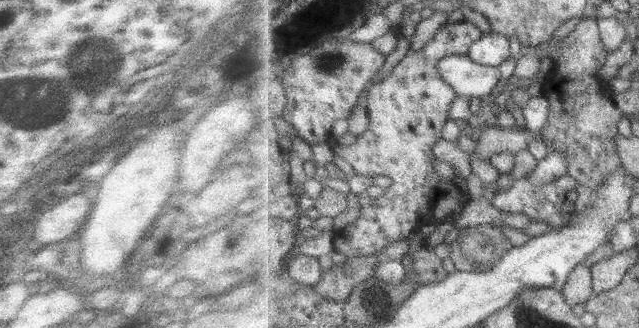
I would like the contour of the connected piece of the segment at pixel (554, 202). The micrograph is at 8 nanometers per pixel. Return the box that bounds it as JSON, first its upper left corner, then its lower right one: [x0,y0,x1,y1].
[493,175,582,228]

